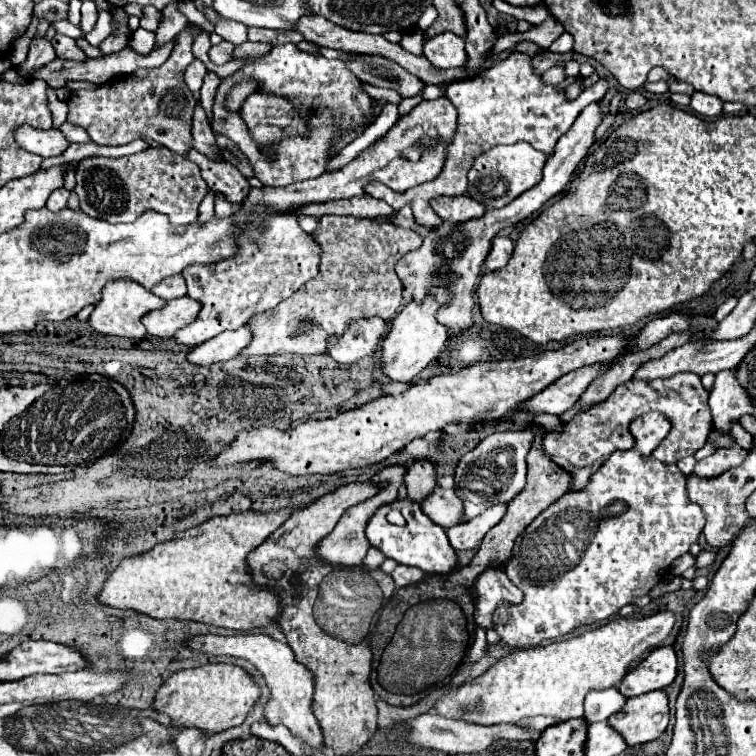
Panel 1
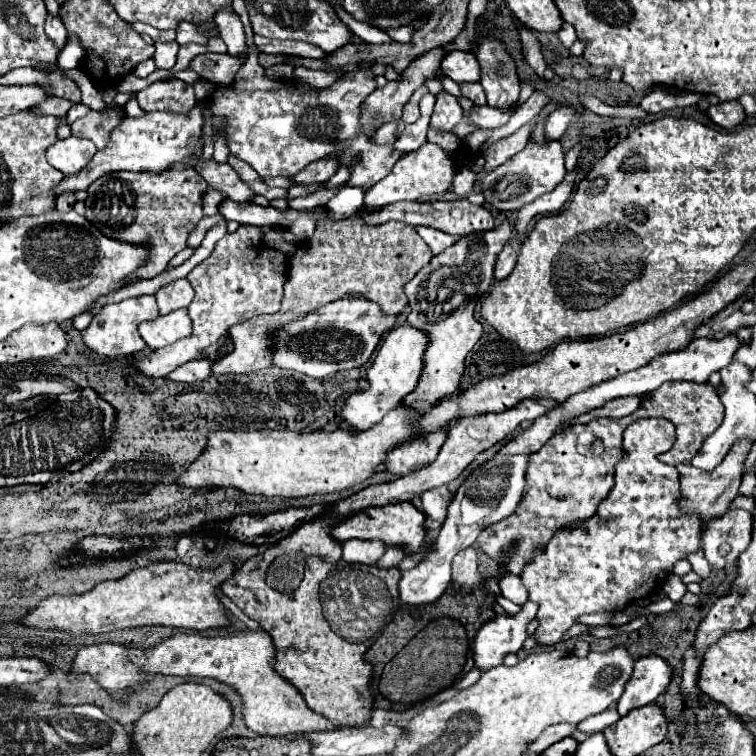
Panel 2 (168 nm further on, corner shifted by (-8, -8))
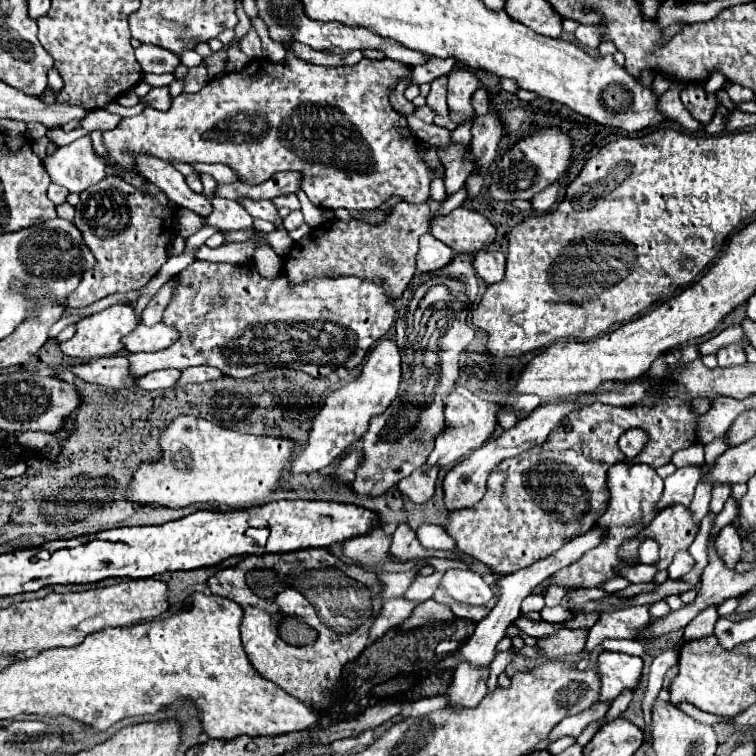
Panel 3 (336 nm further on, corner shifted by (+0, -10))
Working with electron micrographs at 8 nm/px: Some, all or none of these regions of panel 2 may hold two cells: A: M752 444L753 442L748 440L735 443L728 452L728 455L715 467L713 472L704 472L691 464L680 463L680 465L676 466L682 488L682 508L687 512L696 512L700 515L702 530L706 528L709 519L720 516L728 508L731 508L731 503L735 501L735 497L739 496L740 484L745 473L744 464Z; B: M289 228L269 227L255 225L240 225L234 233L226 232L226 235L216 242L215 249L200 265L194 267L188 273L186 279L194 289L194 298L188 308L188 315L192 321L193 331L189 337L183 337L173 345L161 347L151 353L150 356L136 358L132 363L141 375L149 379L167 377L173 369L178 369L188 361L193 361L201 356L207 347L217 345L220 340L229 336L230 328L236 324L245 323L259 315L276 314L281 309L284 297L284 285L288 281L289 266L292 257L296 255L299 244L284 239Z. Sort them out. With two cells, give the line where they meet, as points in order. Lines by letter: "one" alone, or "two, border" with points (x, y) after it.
A: one
B: one

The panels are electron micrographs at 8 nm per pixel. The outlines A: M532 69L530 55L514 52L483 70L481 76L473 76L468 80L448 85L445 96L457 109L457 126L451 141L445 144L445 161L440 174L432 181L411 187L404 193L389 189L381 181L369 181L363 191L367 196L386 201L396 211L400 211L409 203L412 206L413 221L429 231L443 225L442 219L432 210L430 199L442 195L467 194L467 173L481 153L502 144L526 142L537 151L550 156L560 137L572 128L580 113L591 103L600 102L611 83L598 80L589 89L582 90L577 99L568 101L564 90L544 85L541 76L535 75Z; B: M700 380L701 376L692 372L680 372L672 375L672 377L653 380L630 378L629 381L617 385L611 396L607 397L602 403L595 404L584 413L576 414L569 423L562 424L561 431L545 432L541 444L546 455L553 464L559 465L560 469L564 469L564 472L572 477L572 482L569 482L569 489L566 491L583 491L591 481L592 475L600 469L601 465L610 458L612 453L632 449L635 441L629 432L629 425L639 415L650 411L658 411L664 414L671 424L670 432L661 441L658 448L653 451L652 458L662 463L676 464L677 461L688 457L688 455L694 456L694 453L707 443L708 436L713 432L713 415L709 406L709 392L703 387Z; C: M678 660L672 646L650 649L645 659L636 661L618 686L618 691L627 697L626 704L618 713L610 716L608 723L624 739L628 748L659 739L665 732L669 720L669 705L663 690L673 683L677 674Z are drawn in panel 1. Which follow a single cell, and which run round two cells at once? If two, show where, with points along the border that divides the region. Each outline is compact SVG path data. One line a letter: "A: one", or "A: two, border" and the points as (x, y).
A: one
B: one
C: two, border (662, 690), (656, 689), (644, 692), (627, 699)

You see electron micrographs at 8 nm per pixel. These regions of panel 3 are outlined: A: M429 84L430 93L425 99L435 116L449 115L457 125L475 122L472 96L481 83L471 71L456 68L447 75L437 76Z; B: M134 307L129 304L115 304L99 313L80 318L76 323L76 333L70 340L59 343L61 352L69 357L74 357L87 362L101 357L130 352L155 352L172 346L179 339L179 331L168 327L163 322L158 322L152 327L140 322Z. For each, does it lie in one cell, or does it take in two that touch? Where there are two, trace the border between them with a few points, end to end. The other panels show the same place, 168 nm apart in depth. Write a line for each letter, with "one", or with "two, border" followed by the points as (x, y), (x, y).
A: two, border (447, 75), (446, 104), (449, 114)
B: two, border (139, 321), (122, 338), (125, 350)

